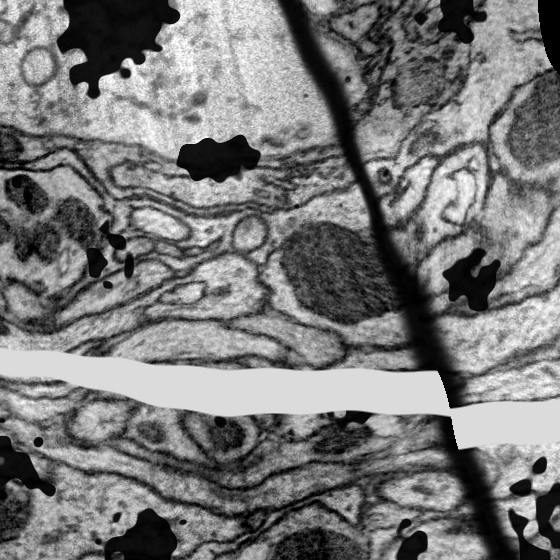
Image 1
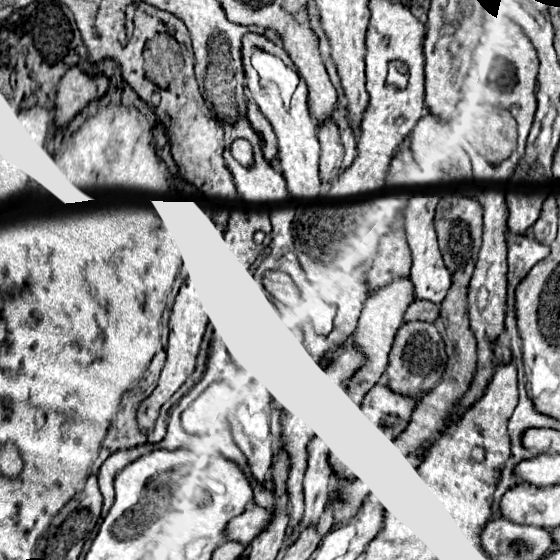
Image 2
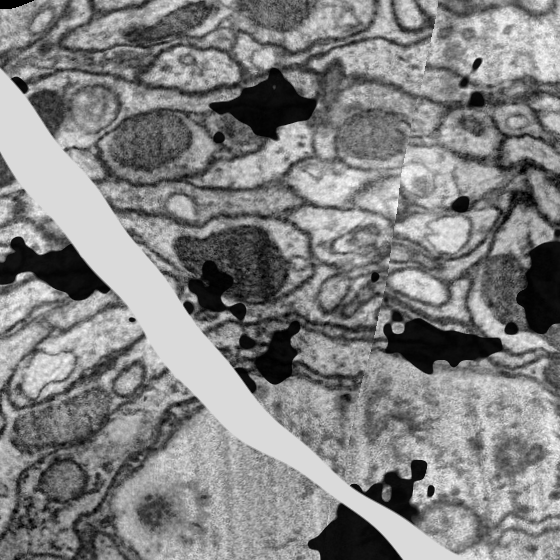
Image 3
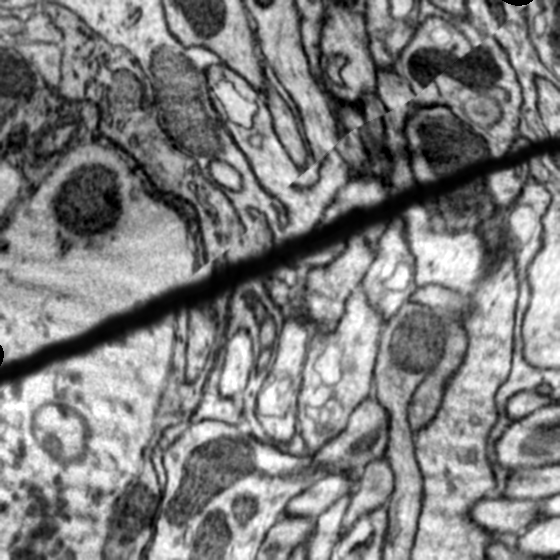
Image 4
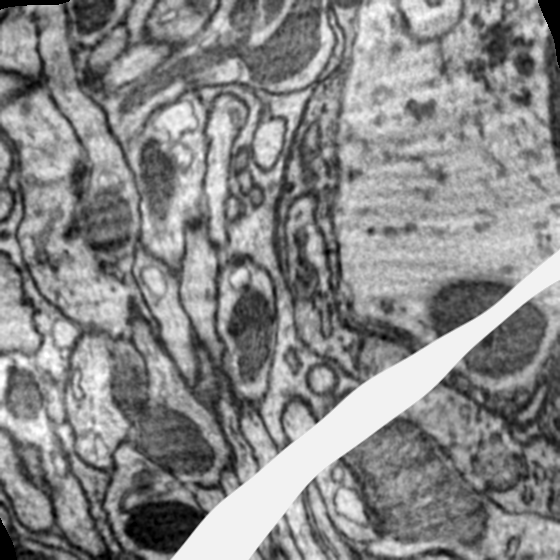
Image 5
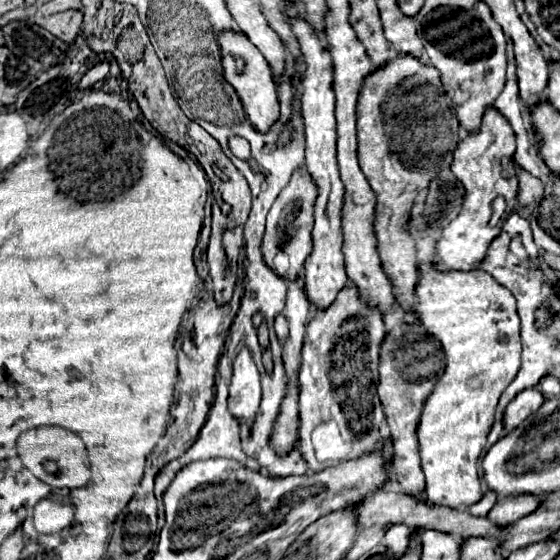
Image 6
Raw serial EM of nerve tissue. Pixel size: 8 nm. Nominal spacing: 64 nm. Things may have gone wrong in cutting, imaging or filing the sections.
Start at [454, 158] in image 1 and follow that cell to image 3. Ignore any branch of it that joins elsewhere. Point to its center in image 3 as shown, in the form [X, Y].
[105, 334]

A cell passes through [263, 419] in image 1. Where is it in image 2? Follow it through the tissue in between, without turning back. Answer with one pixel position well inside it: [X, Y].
[422, 310]

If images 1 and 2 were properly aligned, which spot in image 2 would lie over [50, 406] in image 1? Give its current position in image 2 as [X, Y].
[308, 530]

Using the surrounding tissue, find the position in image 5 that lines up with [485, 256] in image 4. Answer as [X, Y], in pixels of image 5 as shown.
[84, 305]

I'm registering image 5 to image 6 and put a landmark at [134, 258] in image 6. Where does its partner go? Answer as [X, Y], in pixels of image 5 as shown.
[400, 228]

